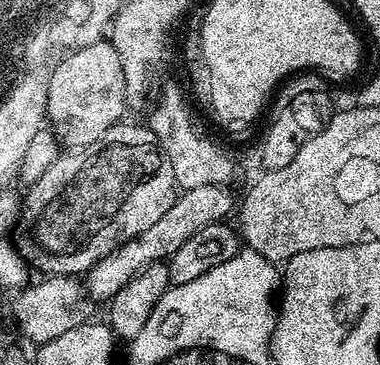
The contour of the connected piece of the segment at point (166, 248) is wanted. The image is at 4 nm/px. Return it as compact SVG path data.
M207 184L176 194L175 203L169 205L164 215L155 224L149 225L145 233L141 233L128 243L122 243L116 251L109 253L100 263L93 265L90 271L86 272L85 290L88 296L95 301L98 299L110 301L148 263L166 260L181 245L185 245L185 241L193 237L197 229L205 229L205 225L226 220L227 214L230 211L232 214L237 203L237 199L231 196L230 189L230 186L224 184Z

